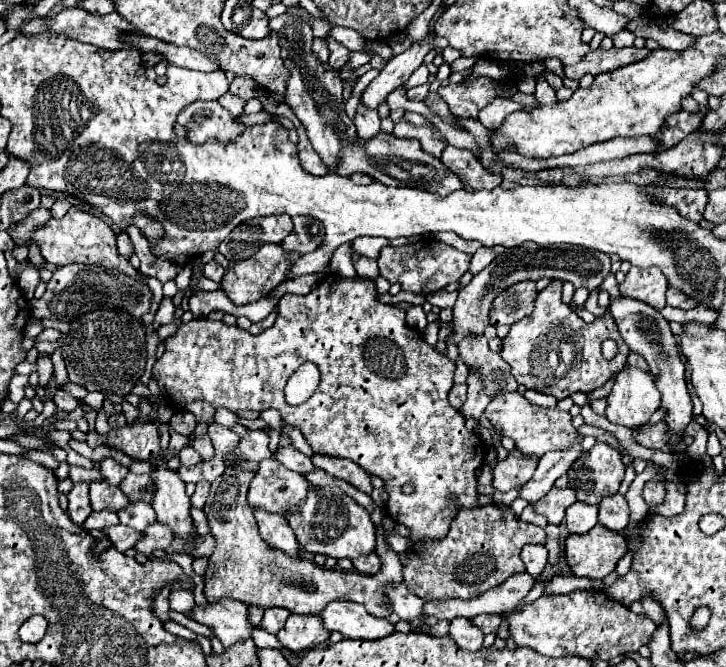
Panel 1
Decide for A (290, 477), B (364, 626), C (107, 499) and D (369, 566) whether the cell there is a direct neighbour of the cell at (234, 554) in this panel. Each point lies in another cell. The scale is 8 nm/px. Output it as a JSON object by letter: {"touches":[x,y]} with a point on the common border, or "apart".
{"A":{"touches":[247,493]},"B":{"touches":[355,602]},"C":"apart","D":{"touches":[373,573]}}

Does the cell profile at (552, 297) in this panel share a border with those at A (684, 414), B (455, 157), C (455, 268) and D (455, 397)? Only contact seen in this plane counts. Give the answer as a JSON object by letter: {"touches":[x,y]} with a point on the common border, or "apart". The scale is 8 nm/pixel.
{"A":{"touches":[618,330]},"B":"apart","C":"apart","D":"apart"}

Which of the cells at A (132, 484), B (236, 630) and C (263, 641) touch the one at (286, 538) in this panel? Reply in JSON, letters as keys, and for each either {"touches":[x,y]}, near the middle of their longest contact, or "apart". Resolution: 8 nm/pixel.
{"A":"apart","B":"apart","C":"apart"}

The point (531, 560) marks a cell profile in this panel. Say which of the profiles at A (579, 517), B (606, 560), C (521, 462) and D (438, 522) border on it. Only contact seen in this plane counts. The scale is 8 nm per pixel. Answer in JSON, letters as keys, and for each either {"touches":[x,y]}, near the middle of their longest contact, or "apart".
{"A":"apart","B":"apart","C":"apart","D":"apart"}

